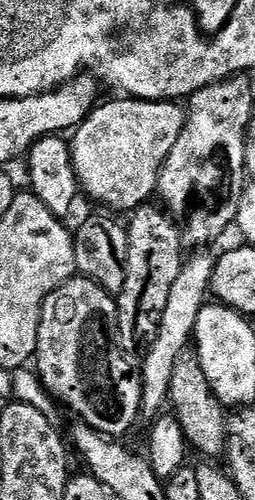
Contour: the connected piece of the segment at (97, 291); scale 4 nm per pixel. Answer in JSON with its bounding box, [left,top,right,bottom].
[34,275,142,439]

